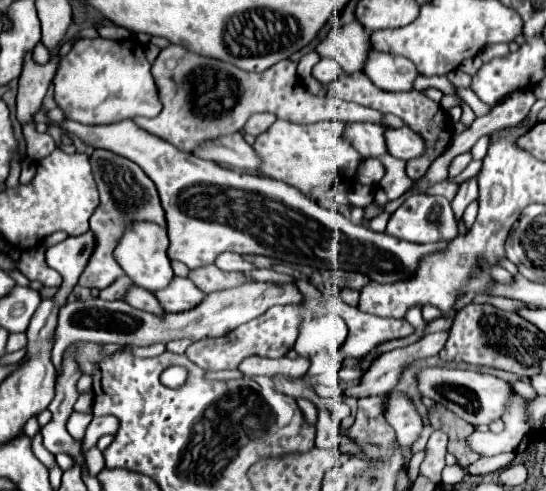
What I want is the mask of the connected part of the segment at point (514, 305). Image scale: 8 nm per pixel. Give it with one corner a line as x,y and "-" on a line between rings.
494,296
494,298
474,298
474,302
490,302
494,304
496,308
502,308
502,310
510,310
510,312
518,312
522,308
530,308
526,302
520,302
520,300
514,300
514,298
504,298
504,296

